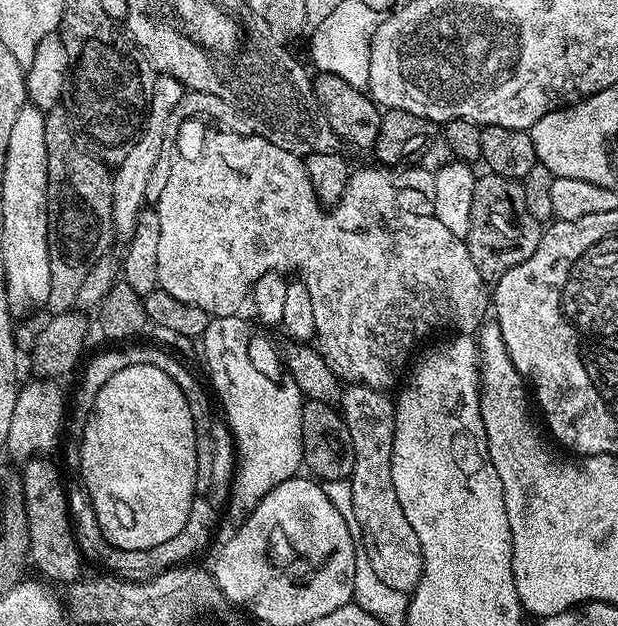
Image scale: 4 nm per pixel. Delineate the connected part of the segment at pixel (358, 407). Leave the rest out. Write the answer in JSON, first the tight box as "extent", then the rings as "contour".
{"extent":[338,384,422,592],"contour":[[[363,384],[345,385],[340,395],[338,406],[354,444],[350,514],[362,543],[362,554],[368,558],[374,575],[386,584],[386,588],[411,592],[422,576],[422,548],[418,536],[414,536],[414,528],[410,528],[410,520],[406,520],[406,512],[402,512],[402,504],[398,504],[390,476],[396,404],[388,397],[385,391]]]}

